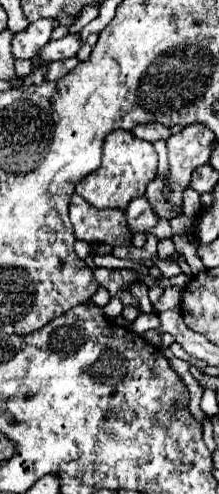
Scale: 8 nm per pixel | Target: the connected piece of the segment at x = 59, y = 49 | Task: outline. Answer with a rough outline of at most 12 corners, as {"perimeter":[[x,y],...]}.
{"perimeter":[[77,34],[45,44],[39,66],[75,56],[83,42]]}

